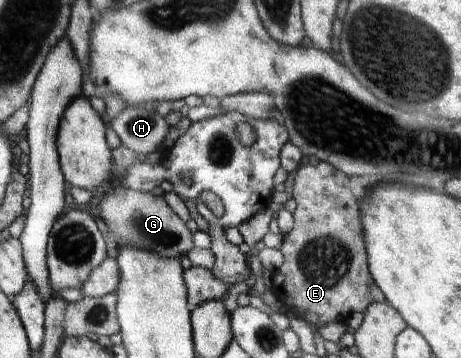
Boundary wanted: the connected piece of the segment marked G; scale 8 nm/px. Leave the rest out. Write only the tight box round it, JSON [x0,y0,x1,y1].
[99,184,193,259]

